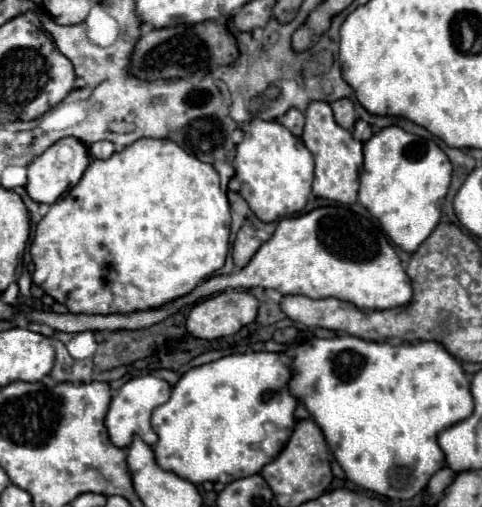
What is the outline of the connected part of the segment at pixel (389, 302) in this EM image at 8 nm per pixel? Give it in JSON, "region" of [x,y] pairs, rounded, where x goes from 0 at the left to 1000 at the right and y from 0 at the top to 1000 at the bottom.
{"region":[[[672,406],[639,422],[585,430],[573,458],[556,477],[539,485],[519,521],[506,533],[469,544],[440,544],[415,556],[394,580],[320,611],[270,615],[270,619],[112,619],[62,611],[58,635],[100,639],[129,655],[174,651],[290,651],[336,635],[361,615],[419,588],[465,576],[469,568],[568,568],[581,580],[627,580],[639,588],[701,588],[734,600],[743,611],[805,611],[838,604],[855,592],[855,556],[834,529],[834,517],[809,485],[793,450],[722,406]]]}

